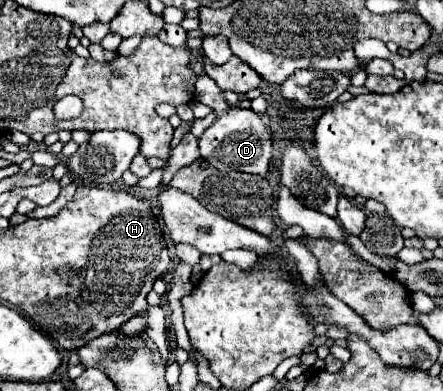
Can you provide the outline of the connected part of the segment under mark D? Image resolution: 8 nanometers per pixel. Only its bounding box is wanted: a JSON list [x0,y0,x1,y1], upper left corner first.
[191,61,271,177]

